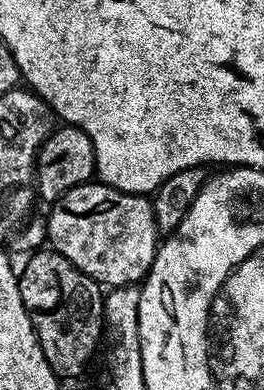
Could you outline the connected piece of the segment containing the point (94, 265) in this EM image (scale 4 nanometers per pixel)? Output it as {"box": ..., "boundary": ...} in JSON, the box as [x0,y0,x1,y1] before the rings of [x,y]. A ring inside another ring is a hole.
{"box":[45,183,161,287],"boundary":[[[102,183],[78,185],[50,206],[51,214],[45,217],[47,235],[55,252],[73,263],[85,275],[103,287],[138,286],[151,272],[155,254],[159,252],[161,234],[155,222],[154,207],[146,196],[126,193]]]}

